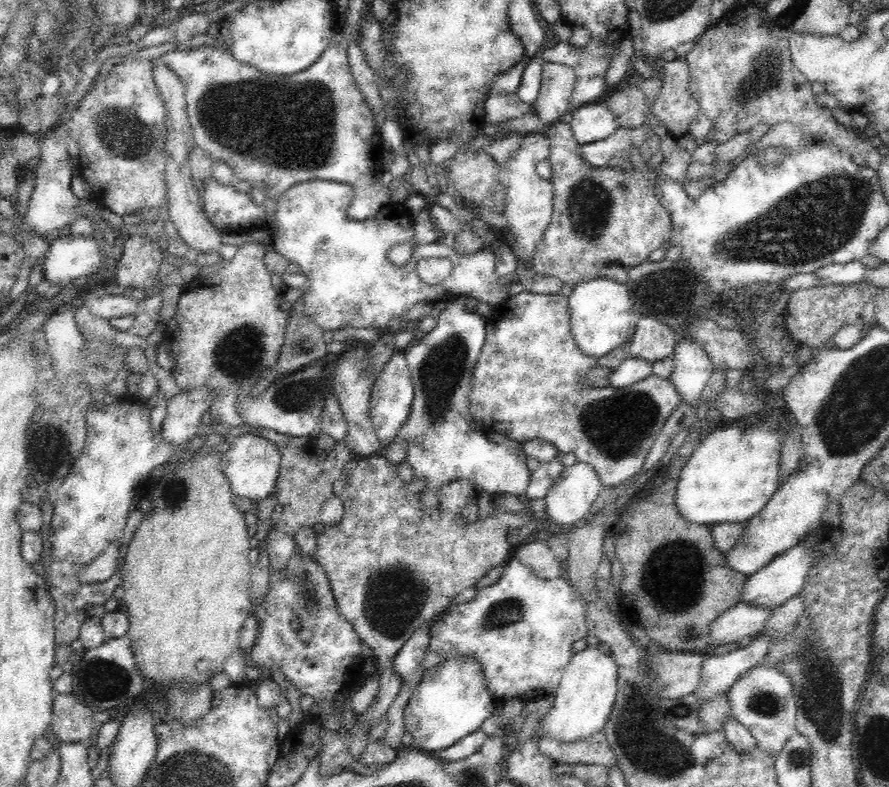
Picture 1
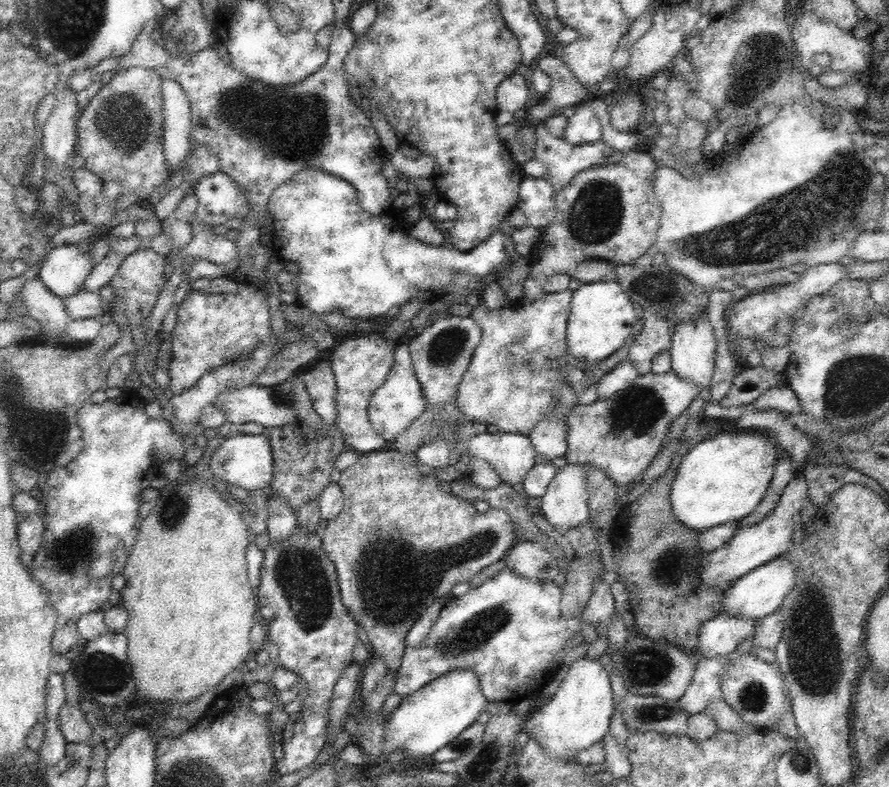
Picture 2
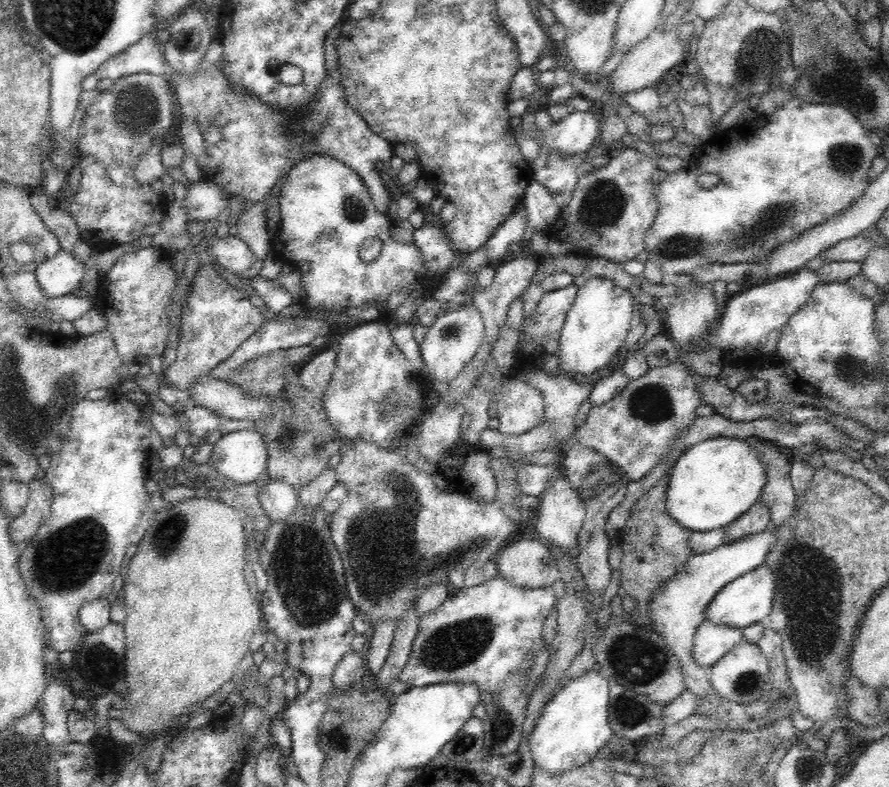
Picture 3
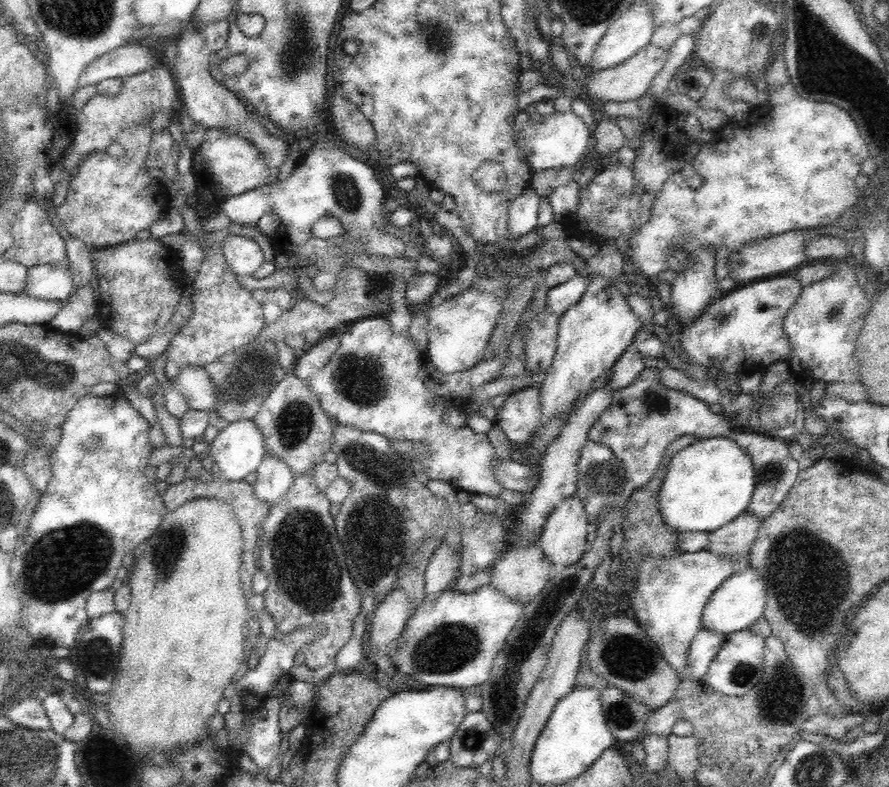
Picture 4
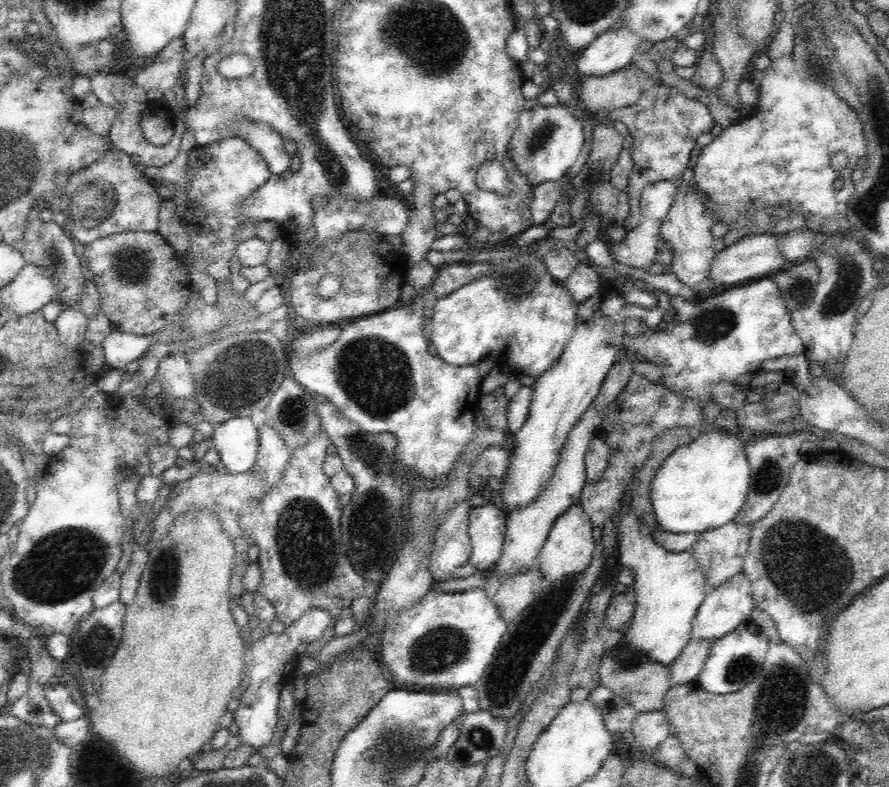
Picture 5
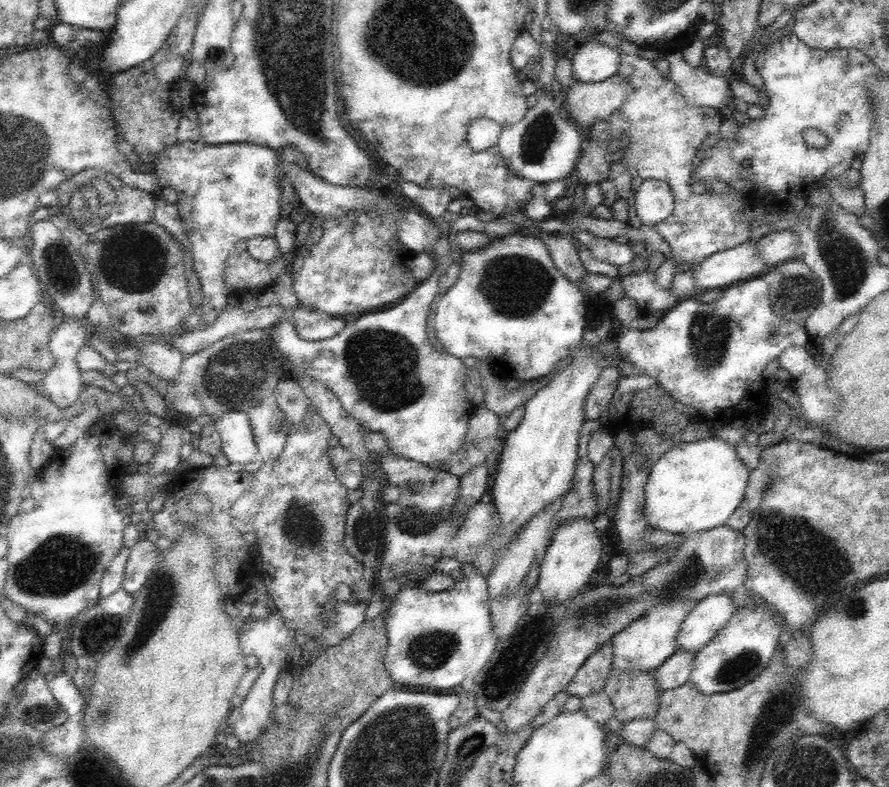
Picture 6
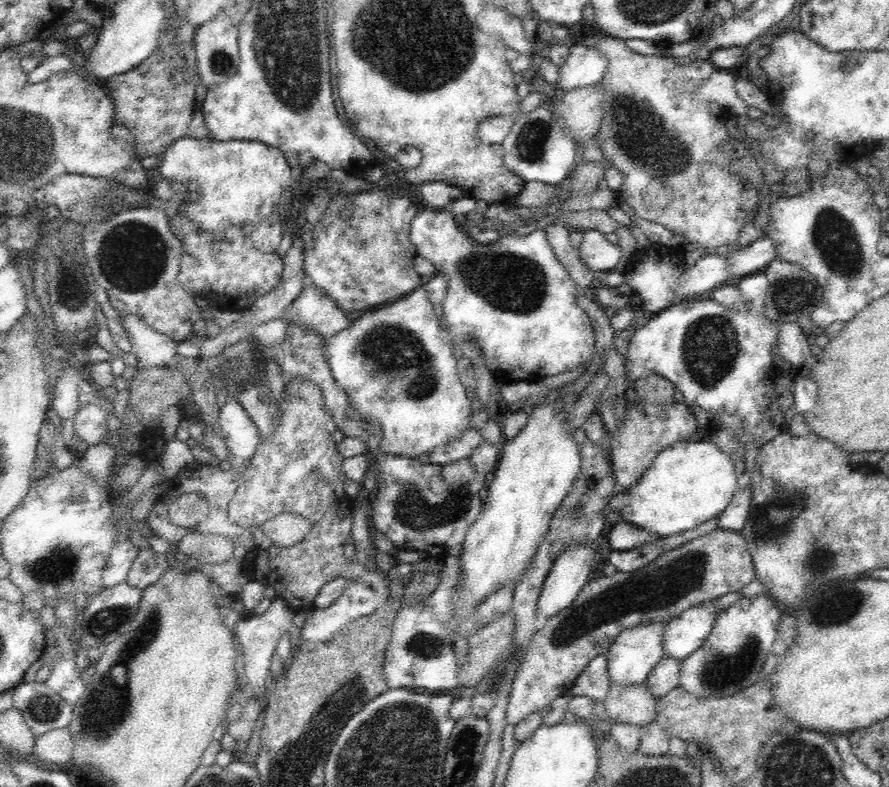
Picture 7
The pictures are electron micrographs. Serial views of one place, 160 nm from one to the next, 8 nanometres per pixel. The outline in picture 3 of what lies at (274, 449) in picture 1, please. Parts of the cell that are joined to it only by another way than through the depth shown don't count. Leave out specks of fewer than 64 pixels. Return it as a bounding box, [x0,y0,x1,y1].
[208,428,268,485]

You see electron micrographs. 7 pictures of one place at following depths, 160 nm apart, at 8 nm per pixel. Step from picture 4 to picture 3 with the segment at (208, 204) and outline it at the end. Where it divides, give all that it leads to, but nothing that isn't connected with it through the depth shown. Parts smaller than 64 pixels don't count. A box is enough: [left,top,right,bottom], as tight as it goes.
[95,33,394,259]

